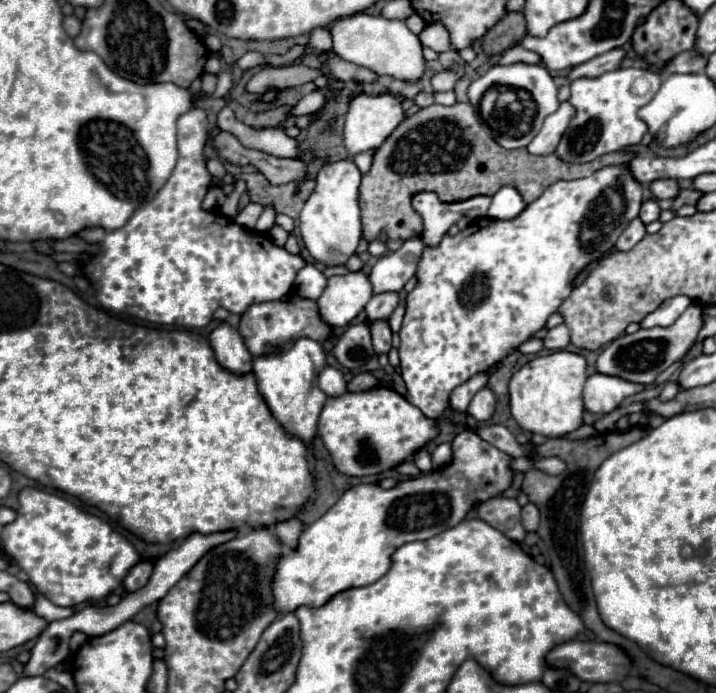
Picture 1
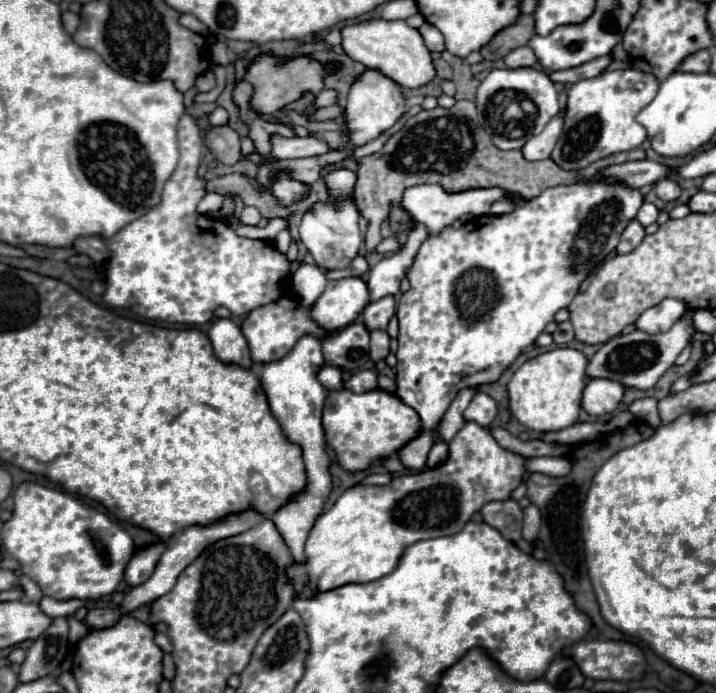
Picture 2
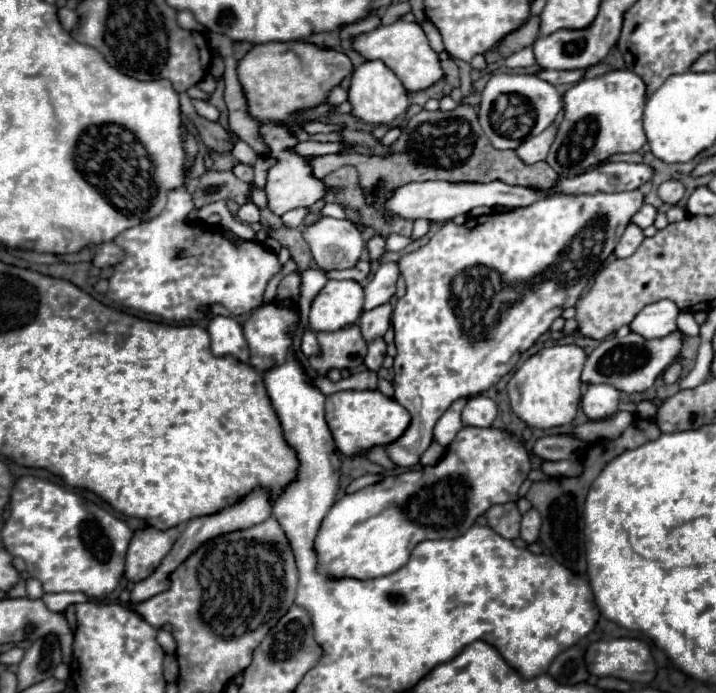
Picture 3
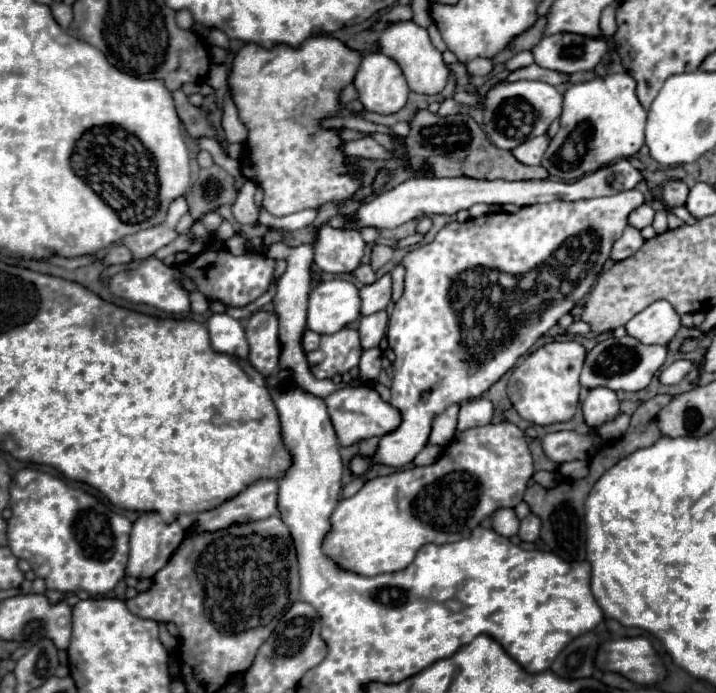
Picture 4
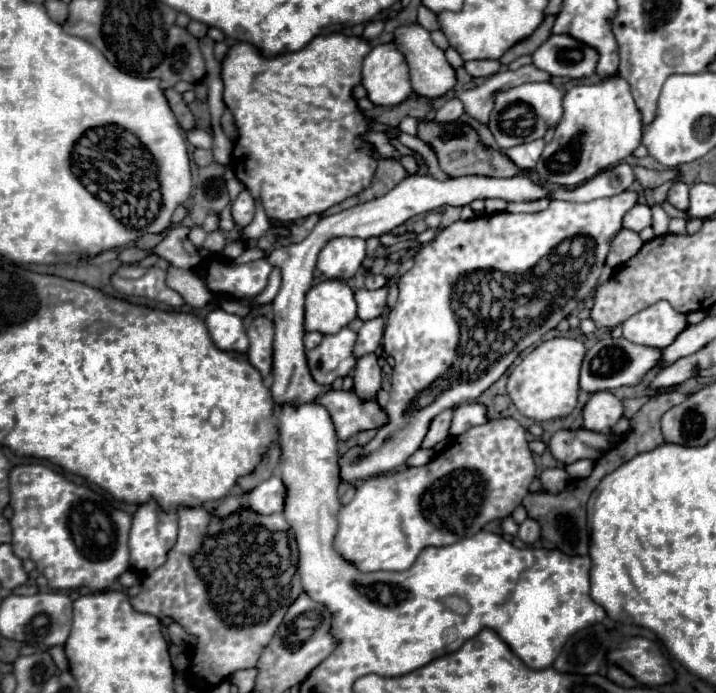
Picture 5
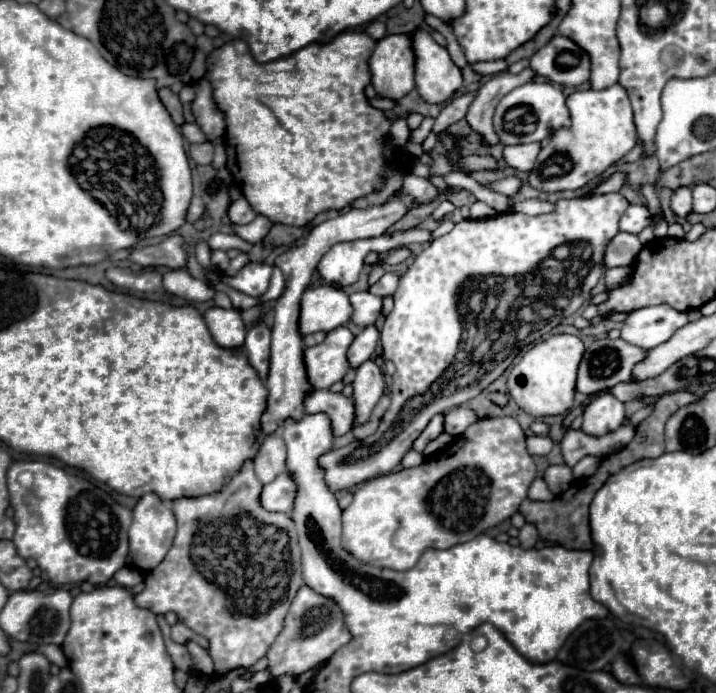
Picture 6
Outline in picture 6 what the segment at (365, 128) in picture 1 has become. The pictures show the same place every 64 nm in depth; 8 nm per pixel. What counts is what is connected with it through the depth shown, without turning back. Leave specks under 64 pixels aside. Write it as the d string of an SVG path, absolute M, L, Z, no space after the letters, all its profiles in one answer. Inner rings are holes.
M412 32L390 34L378 40L370 58L372 86L384 98L400 100L414 88L416 54L412 48Z

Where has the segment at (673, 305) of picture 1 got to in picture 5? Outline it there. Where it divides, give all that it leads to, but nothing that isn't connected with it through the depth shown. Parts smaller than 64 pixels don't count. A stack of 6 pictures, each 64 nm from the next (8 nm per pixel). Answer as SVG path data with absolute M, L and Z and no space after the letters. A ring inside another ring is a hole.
M656 302L622 322L622 336L640 346L664 348L686 328L686 324L686 314L676 312L668 302Z

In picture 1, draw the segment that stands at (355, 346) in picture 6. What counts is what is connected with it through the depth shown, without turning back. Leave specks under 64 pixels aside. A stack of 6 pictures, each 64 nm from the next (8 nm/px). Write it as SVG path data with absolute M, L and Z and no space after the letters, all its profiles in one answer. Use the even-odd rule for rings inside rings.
M386 292L386 294L376 294L370 298L370 302L366 304L364 312L368 322L378 322L378 320L388 320L390 314L394 312L394 308L398 306L400 298L394 292Z

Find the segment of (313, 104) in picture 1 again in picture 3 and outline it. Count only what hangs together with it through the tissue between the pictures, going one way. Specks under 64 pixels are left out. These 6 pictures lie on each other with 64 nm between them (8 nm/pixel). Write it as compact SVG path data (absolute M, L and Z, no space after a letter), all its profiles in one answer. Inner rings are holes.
M336 86L330 96L328 96L328 104L332 106L338 106L338 104L344 104L348 102L348 88L342 88L342 86Z

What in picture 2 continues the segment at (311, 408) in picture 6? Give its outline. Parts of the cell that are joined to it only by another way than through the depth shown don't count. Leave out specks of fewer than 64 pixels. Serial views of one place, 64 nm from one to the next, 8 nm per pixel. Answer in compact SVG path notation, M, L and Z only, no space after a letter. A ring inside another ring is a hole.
M350 390L328 392L322 424L328 446L336 452L340 466L350 472L366 470L374 460L396 454L406 442L410 442L410 438L414 438L414 434L418 434L418 430L422 430L418 414L414 414L410 406L394 394L380 390L362 394L354 394Z

